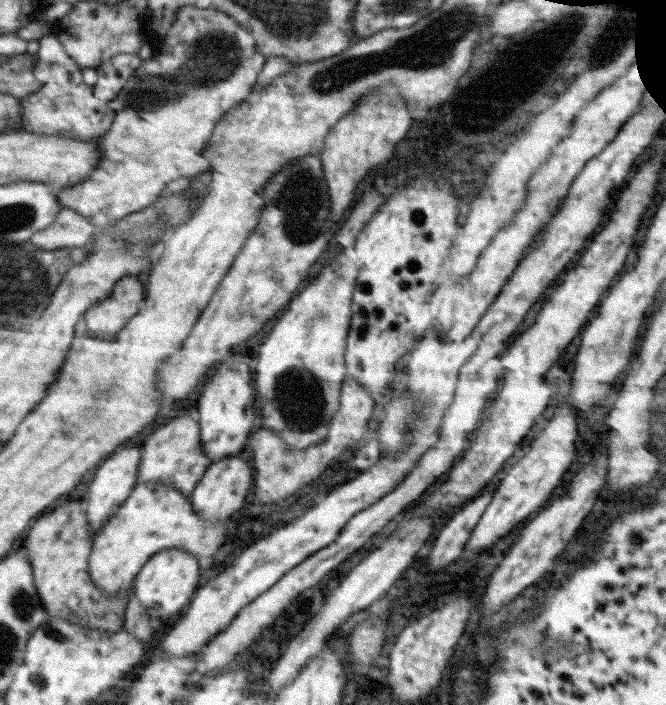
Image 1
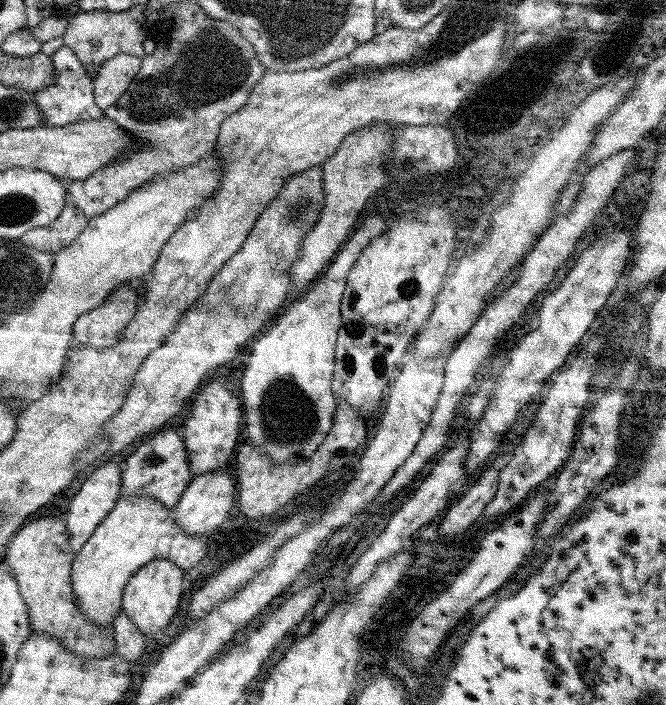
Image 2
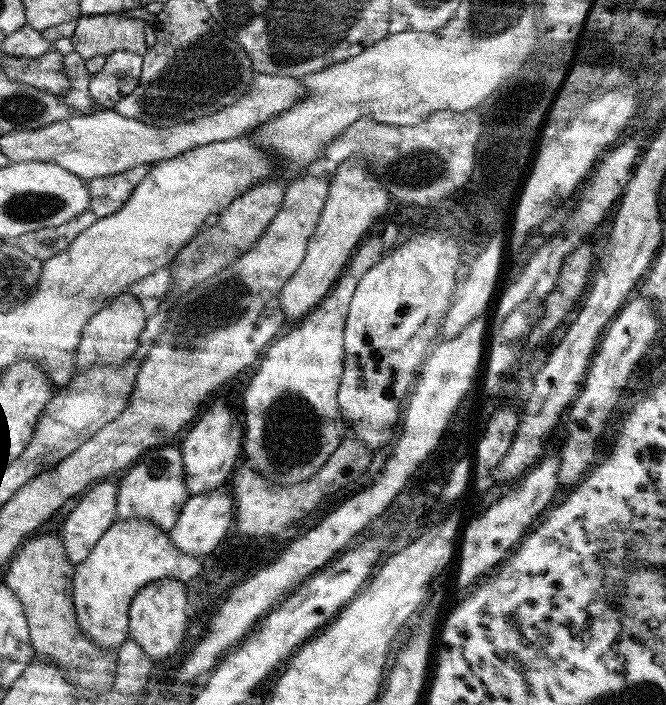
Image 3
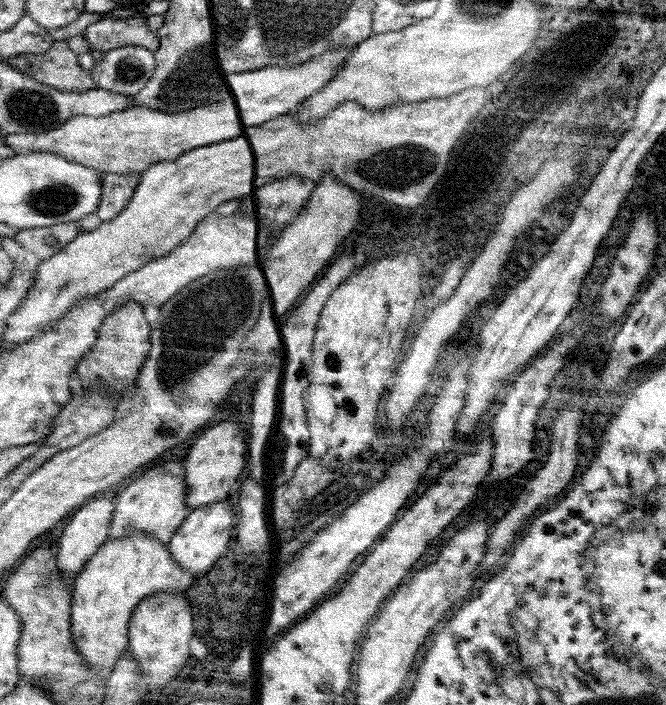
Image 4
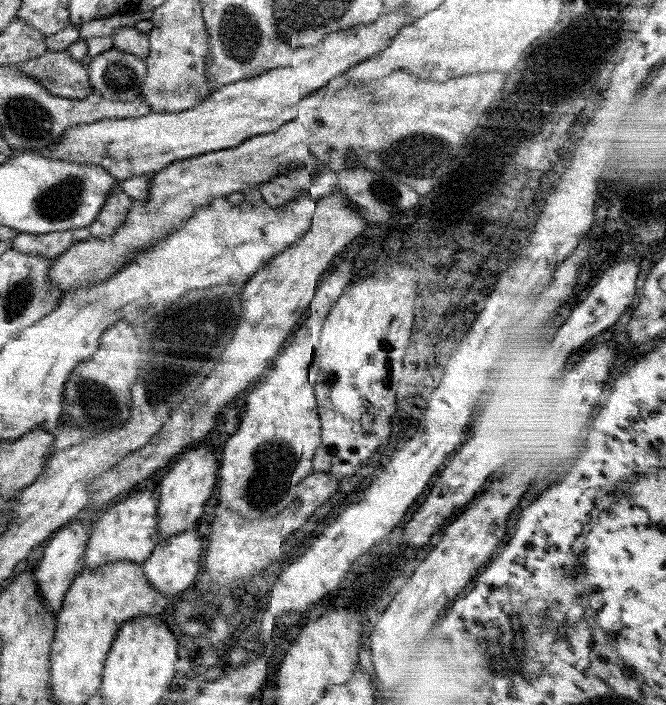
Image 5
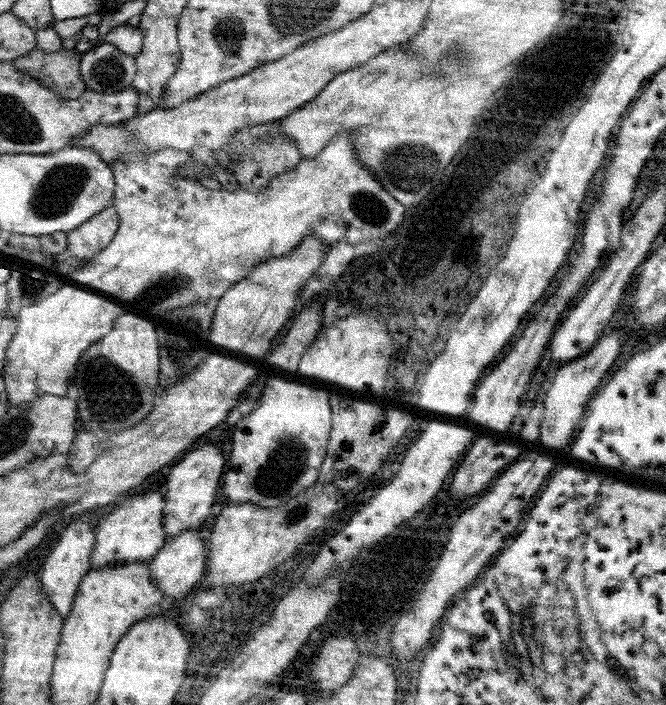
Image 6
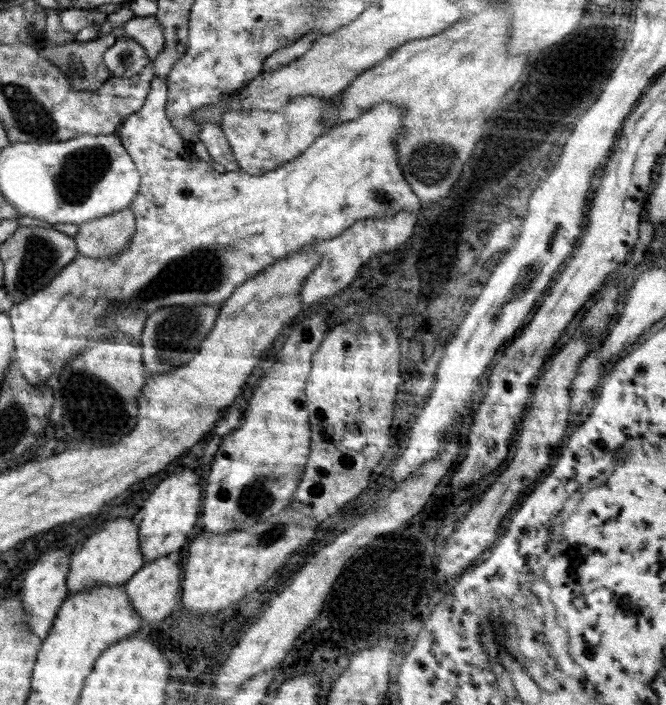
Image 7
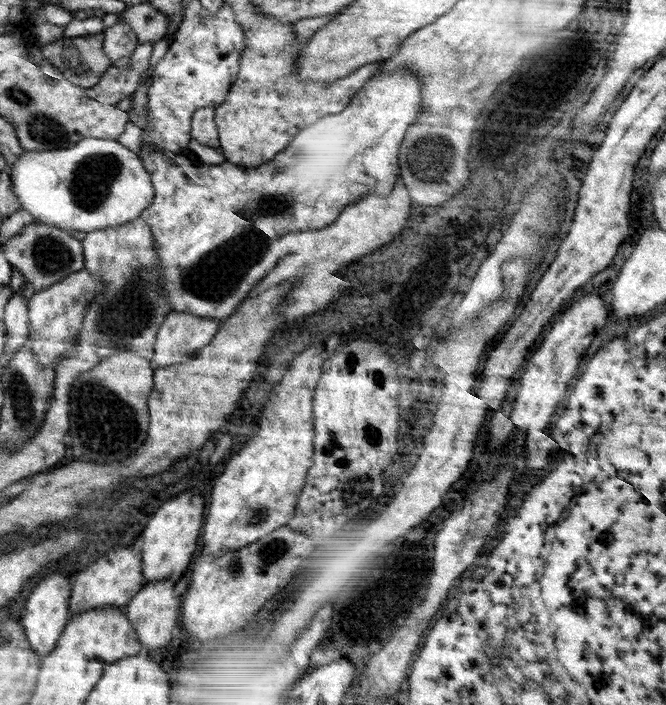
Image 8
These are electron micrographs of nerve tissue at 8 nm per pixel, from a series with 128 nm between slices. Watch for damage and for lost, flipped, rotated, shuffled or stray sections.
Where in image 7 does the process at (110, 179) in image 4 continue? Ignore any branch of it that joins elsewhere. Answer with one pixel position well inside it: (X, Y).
(107, 236)

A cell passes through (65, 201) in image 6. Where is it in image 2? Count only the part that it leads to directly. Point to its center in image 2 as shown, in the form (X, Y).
(8, 203)

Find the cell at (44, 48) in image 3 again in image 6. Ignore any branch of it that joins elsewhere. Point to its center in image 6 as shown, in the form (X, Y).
(7, 39)

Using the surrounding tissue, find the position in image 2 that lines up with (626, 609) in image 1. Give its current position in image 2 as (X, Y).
(619, 605)

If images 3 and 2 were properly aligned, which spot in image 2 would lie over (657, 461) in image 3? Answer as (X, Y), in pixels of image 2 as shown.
(665, 463)

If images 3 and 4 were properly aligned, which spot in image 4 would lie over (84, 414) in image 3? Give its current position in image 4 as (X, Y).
(90, 412)

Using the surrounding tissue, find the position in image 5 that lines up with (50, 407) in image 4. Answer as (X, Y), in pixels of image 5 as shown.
(41, 416)

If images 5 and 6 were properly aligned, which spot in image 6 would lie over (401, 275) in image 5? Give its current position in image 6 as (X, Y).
(384, 299)

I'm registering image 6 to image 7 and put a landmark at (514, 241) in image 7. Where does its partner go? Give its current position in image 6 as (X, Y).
(499, 251)

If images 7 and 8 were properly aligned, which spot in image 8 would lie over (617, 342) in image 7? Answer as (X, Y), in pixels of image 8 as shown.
(608, 336)

